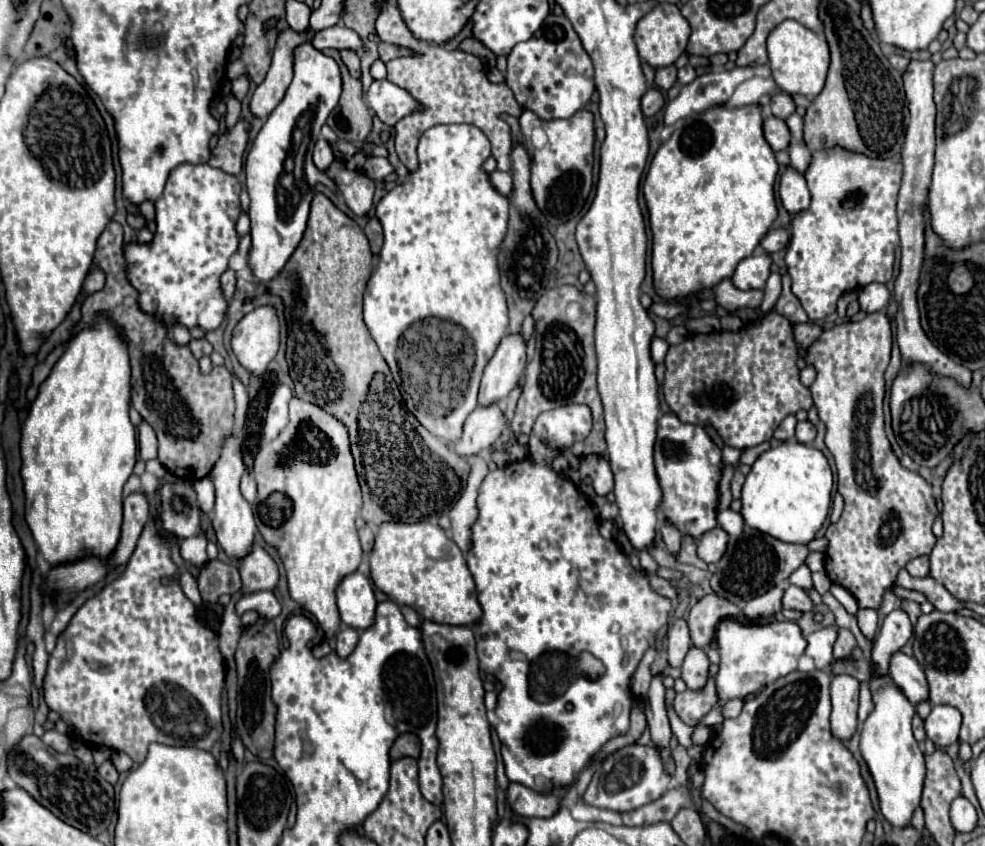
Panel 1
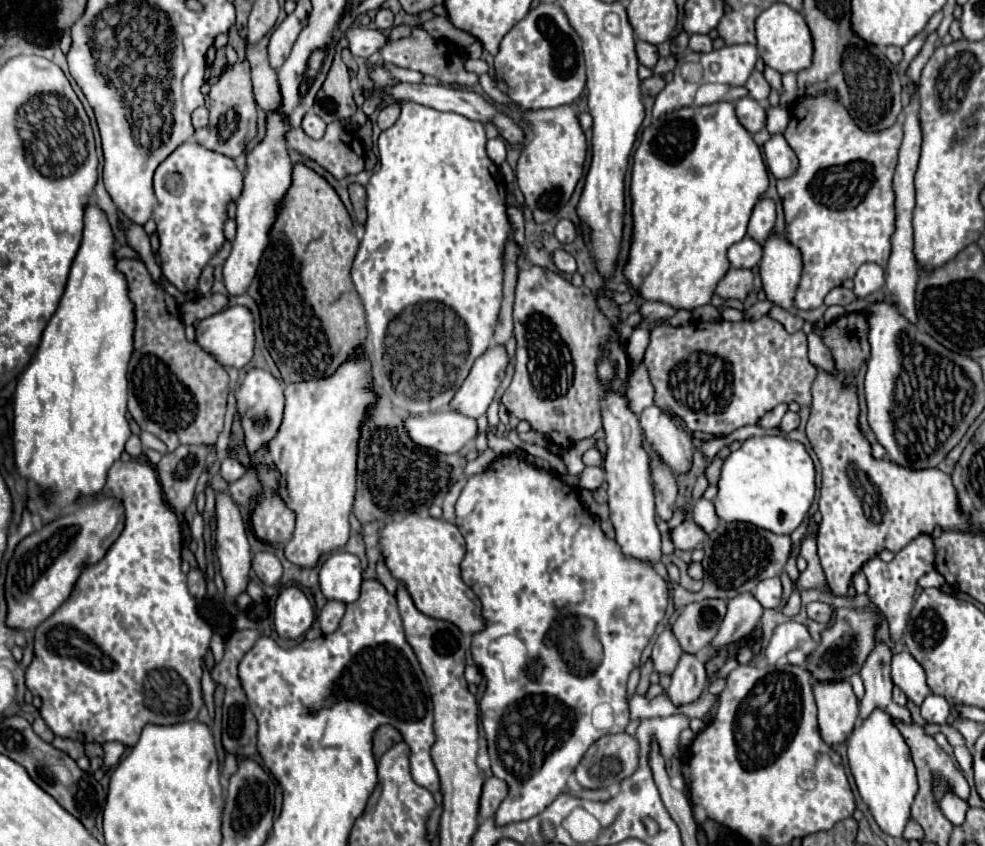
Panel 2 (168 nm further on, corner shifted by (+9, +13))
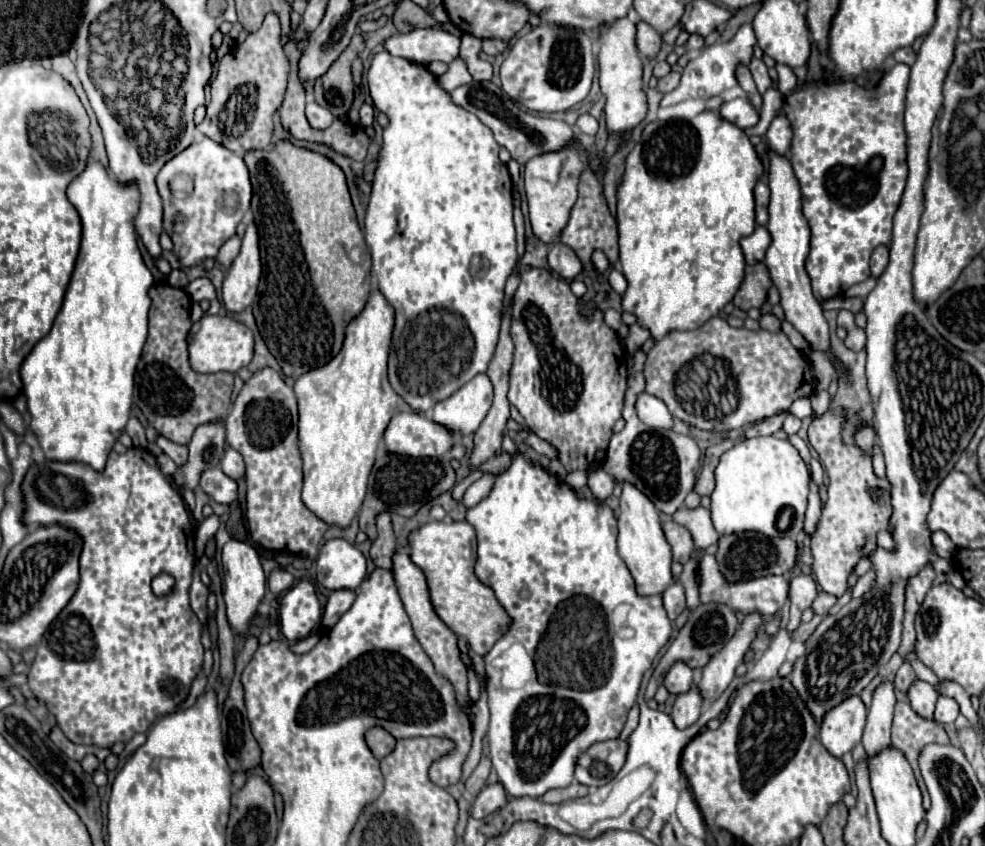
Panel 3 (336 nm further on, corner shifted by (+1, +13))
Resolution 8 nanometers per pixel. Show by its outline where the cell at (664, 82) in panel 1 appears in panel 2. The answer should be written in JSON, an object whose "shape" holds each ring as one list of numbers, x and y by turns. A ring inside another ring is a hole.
{"shape":[[637,40,637,56,639,56,639,62,643,66,647,66,647,68,655,68,655,64,659,60,657,46,647,44,647,42,641,42,641,40]]}

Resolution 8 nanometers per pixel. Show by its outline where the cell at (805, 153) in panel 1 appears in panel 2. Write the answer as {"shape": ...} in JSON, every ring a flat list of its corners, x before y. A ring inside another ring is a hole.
{"shape":[[781,106,767,110,767,124,765,124,765,128,771,134,783,134,783,128,787,128,787,124,789,124,789,112,787,110,783,110]]}

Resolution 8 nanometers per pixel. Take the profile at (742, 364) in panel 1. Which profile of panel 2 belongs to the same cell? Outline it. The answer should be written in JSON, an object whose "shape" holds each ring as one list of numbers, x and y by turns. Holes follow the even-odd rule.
{"shape":[[769,314,759,320,741,322,697,320,697,324,687,326,657,326,651,330,643,364,655,386,655,404,679,416,691,432,701,430,709,434,729,434,741,426,759,424,759,420,781,402,811,404,809,388,817,372,807,360,807,336,803,332,789,334,783,324]]}

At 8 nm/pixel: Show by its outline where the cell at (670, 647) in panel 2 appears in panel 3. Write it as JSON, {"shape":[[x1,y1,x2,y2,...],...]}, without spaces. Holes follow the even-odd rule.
{"shape":[[677,662,669,672,667,672,667,678,665,678,665,688,669,690,669,694,673,696,679,696,683,692,689,692,693,688,693,670,683,664,683,662]]}

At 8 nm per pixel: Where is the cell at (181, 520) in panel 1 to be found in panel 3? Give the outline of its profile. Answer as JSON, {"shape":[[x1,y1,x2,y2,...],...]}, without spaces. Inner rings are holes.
{"shape":[[215,420,211,424,201,424,189,442,187,464,177,468,177,472,173,476,175,484,179,488,187,486,187,488,195,490,199,484,199,474,203,470,219,464,219,460,223,456,223,446,225,446,223,420]]}

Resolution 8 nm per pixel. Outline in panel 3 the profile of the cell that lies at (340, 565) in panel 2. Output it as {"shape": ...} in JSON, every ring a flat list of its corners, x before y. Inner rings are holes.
{"shape":[[327,540,317,558,317,582,327,590,355,590,367,576,365,556,347,540]]}

